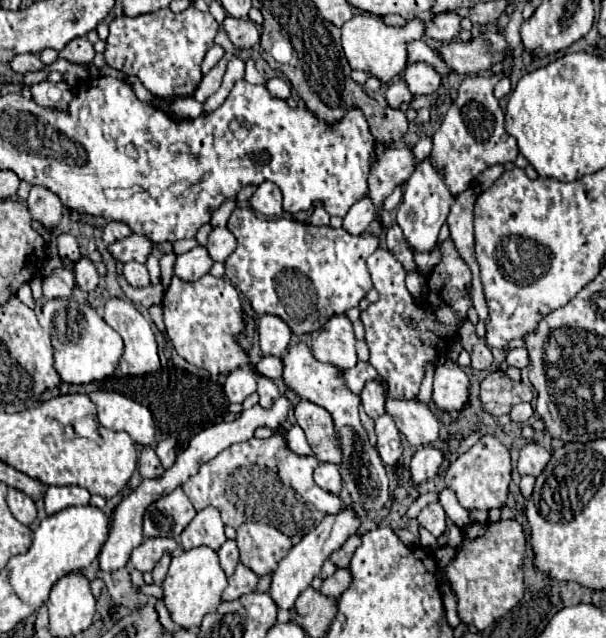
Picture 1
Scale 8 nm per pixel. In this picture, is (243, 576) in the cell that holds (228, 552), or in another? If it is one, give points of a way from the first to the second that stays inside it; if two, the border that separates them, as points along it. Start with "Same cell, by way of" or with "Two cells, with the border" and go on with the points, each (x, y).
Two cells, with the border (228, 578), (233, 576), (233, 573), (235, 572), (235, 569), (237, 568), (237, 565), (240, 562)

